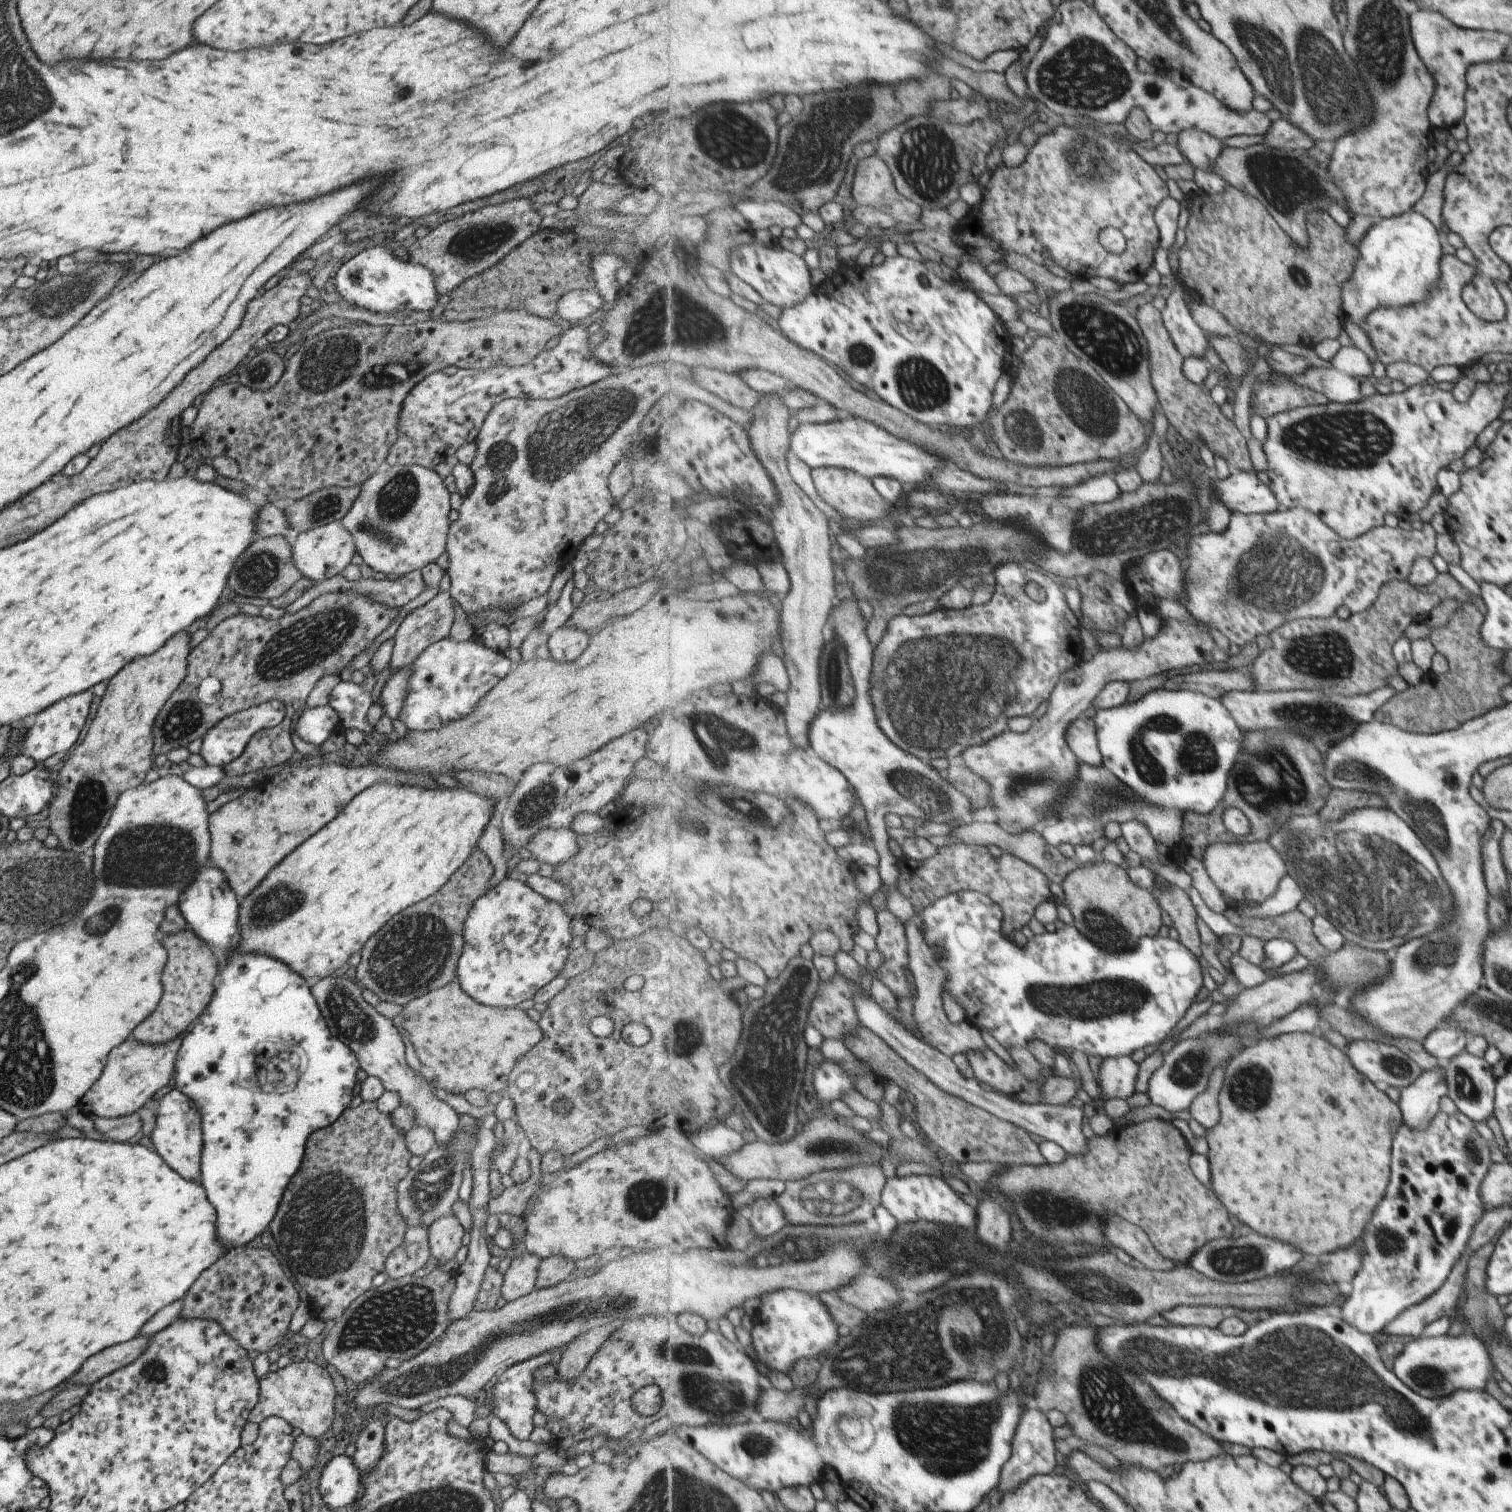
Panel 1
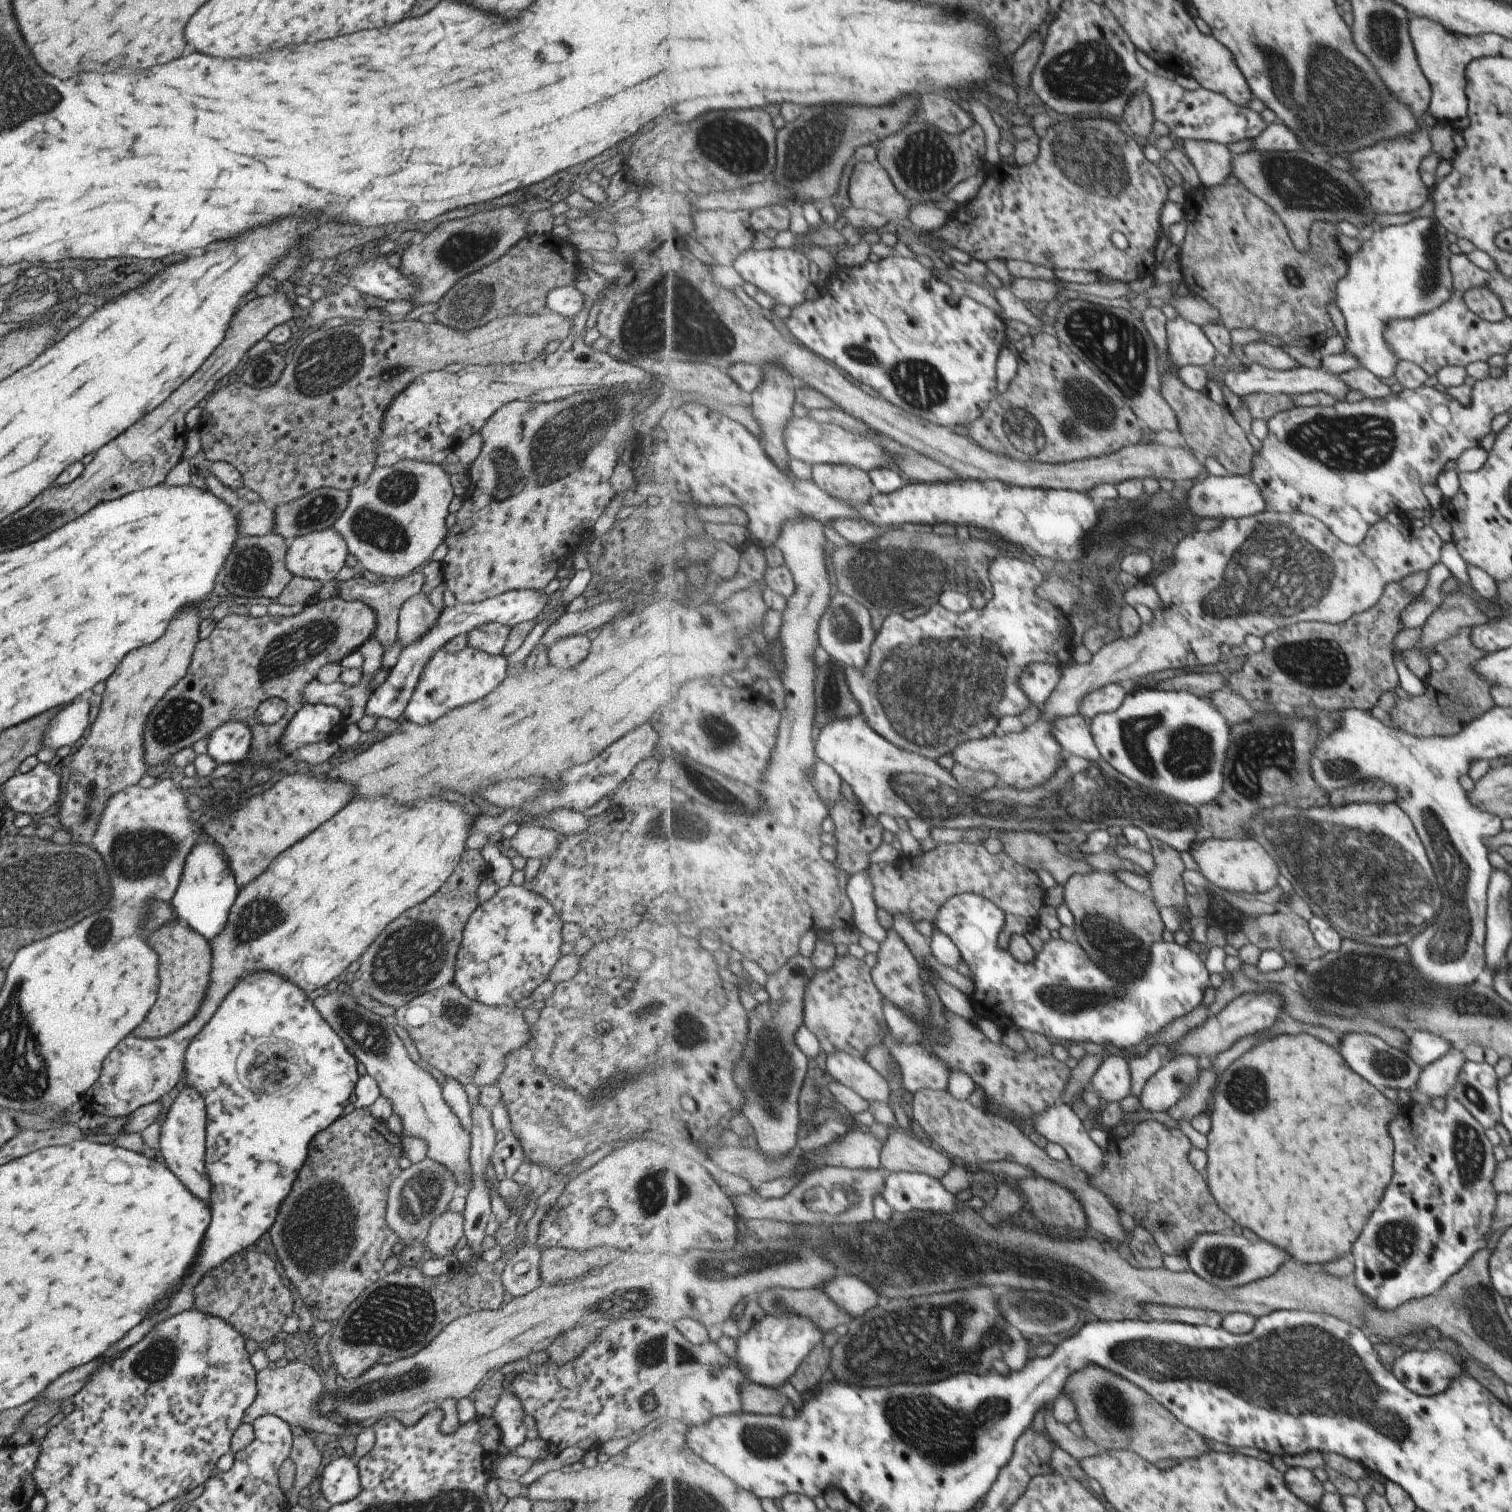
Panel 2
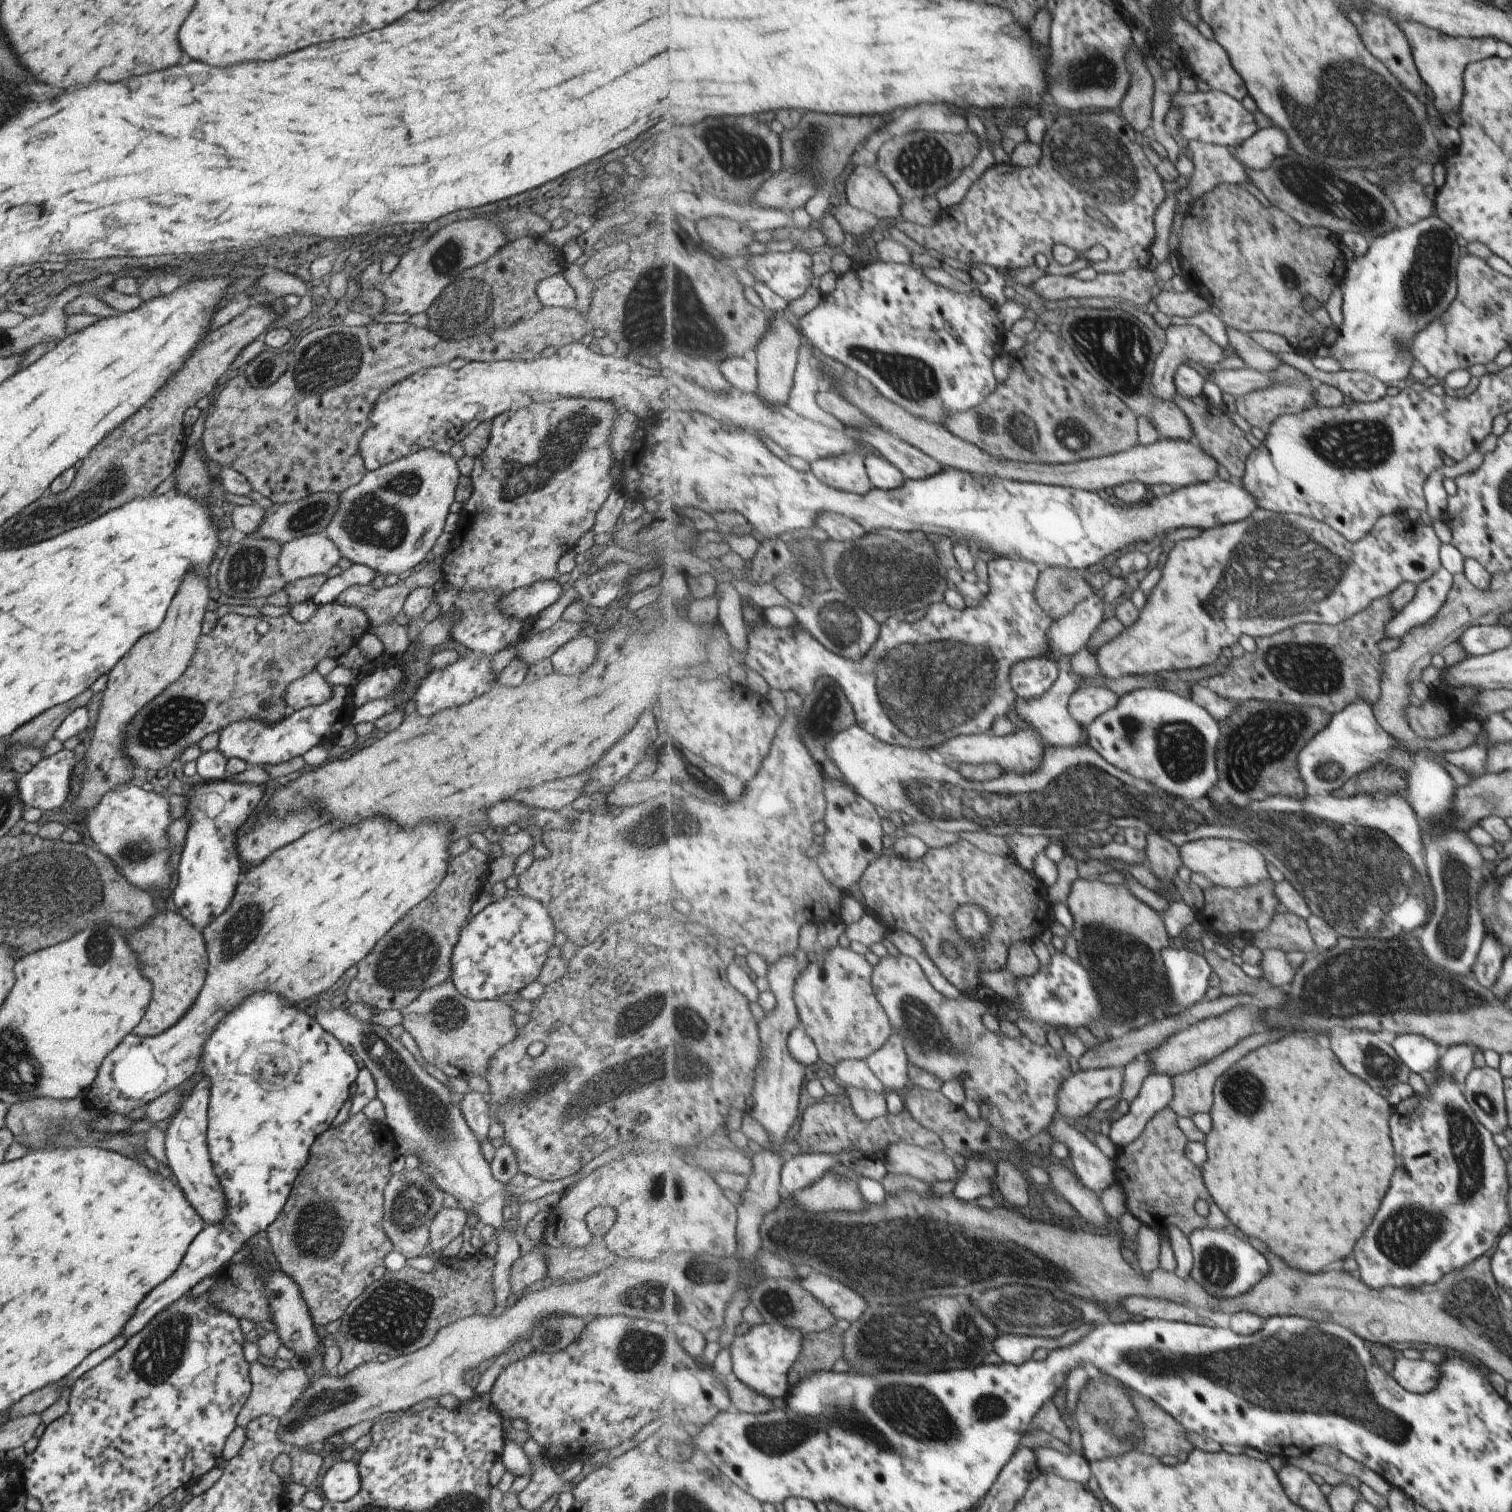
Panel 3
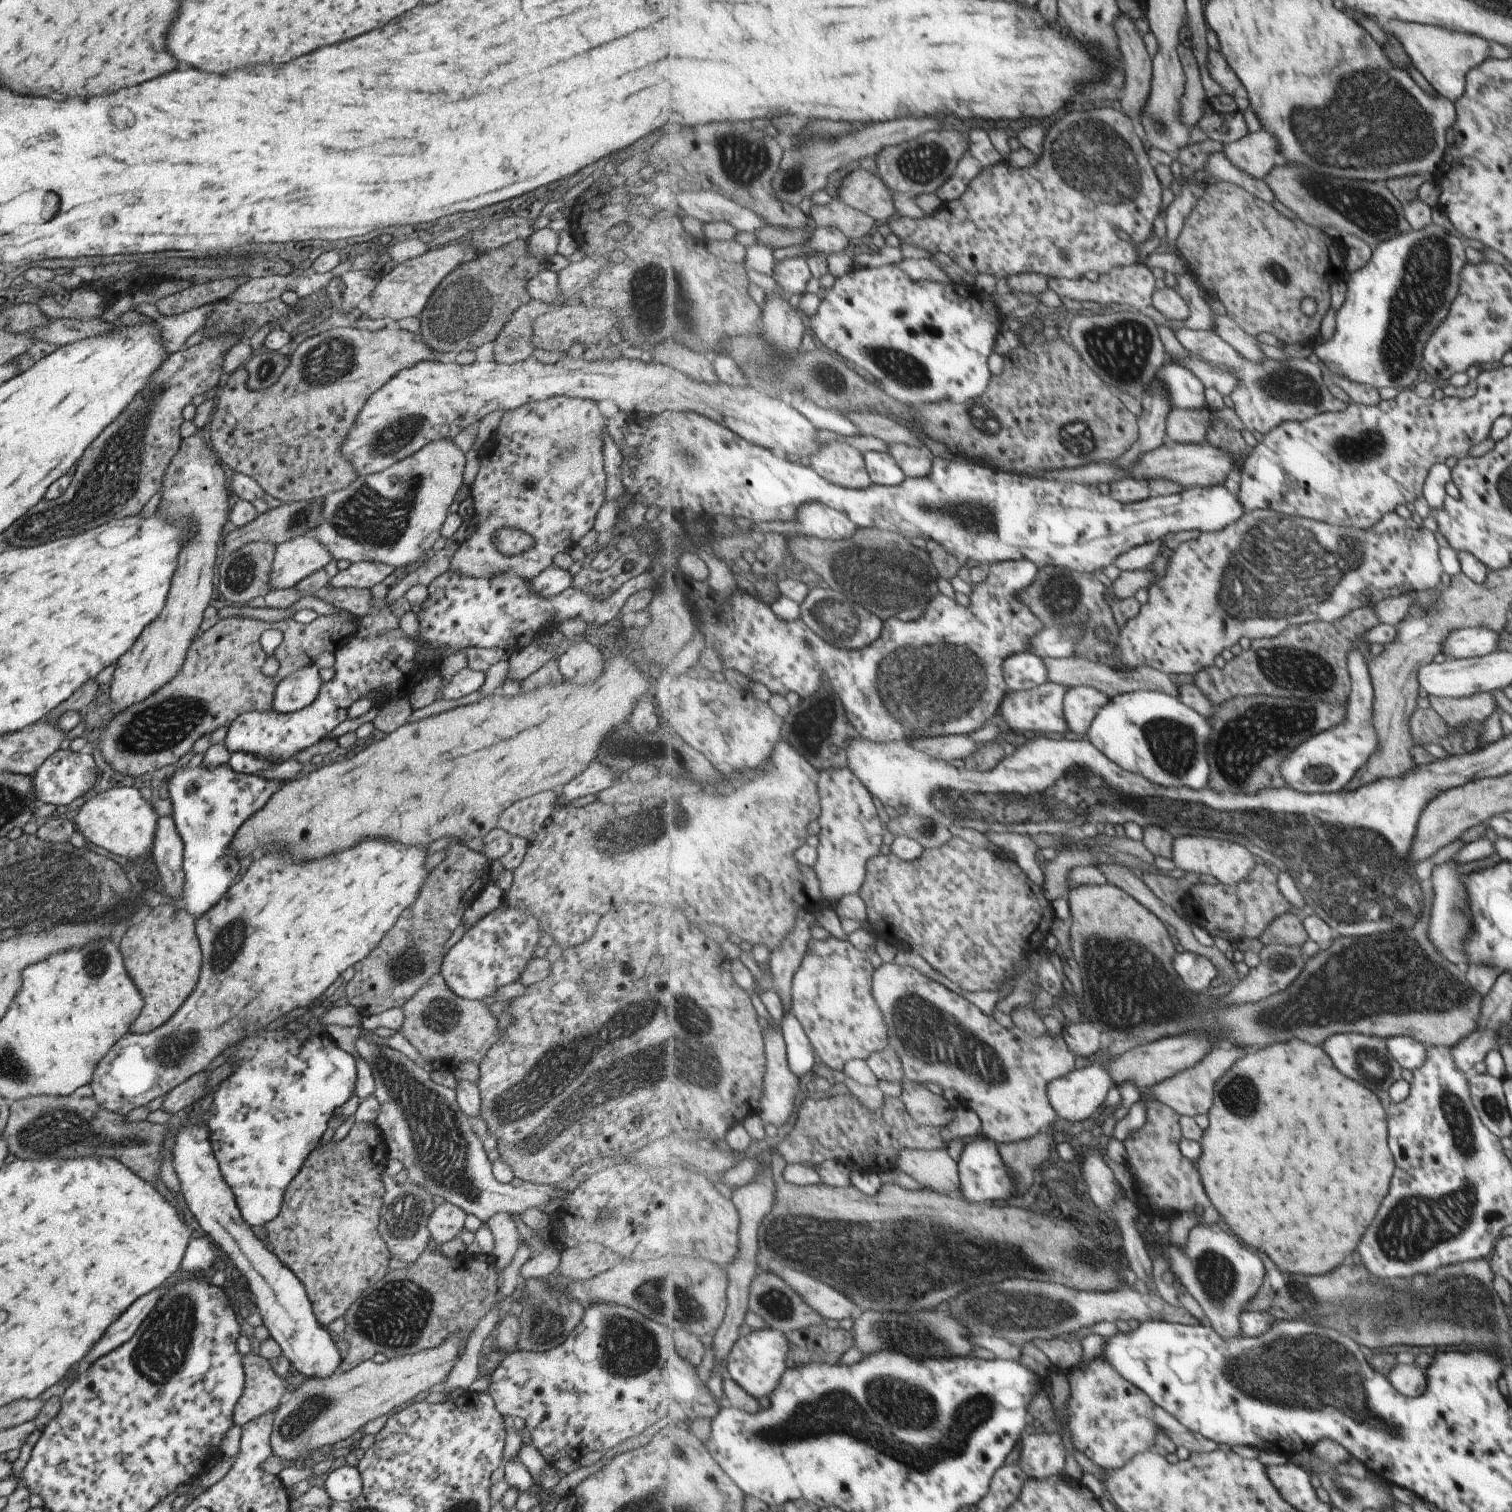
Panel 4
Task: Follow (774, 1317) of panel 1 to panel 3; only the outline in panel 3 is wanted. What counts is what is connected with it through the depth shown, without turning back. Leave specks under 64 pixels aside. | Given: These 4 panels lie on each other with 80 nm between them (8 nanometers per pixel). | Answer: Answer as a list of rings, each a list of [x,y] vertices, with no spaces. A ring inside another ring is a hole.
[[[764,1323],[753,1326],[747,1334],[737,1336],[731,1347],[733,1369],[750,1388],[758,1390],[770,1398],[786,1398],[790,1394],[790,1372],[798,1364],[803,1348],[803,1337],[806,1335],[800,1328],[786,1324]]]

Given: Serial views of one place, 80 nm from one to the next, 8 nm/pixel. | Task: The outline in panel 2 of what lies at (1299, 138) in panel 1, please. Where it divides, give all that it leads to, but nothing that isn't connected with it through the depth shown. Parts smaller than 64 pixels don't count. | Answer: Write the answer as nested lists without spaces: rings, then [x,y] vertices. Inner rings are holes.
[[[1272,123],[1260,137],[1253,141],[1250,151],[1299,152],[1302,149],[1303,144],[1300,139],[1286,123]]]

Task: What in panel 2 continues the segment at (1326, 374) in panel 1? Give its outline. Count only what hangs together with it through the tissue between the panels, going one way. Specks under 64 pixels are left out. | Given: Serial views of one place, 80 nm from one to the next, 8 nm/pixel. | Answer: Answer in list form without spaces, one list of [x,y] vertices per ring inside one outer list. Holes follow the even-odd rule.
[[[1253,363],[1250,368],[1235,368],[1225,376],[1225,384],[1239,397],[1244,398],[1254,392],[1270,392],[1281,395],[1284,393],[1299,395],[1316,391],[1329,392],[1338,401],[1344,401],[1349,386],[1338,378],[1338,375],[1326,372],[1322,368],[1294,367],[1289,371],[1275,371],[1258,363]]]

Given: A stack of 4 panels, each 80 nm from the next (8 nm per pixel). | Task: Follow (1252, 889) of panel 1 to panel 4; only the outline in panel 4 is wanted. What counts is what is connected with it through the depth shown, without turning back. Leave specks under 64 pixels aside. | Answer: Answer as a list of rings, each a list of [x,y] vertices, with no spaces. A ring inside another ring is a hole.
[[[1187,835],[1186,838],[1175,838],[1174,863],[1188,873],[1215,877],[1222,885],[1236,886],[1240,882],[1246,882],[1252,877],[1254,870],[1258,868],[1254,854],[1247,846],[1221,840],[1212,836]]]

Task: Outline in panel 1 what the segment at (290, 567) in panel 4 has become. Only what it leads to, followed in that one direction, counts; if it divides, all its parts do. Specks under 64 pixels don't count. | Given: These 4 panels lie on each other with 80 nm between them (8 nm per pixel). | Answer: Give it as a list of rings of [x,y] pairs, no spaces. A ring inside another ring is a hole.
[[[334,521],[326,526],[297,534],[291,543],[291,561],[304,577],[312,579],[314,583],[340,574],[350,564],[355,553],[353,536],[349,530],[346,530],[341,521]]]

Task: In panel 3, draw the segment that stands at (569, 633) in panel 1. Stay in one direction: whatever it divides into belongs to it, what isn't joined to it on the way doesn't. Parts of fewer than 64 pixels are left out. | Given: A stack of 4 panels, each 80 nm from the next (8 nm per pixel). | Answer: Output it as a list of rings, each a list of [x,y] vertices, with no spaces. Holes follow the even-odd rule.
[[[589,636],[572,638],[570,642],[554,650],[554,654],[550,656],[553,670],[564,676],[580,676],[596,660],[596,652],[598,652],[596,646],[597,640]]]

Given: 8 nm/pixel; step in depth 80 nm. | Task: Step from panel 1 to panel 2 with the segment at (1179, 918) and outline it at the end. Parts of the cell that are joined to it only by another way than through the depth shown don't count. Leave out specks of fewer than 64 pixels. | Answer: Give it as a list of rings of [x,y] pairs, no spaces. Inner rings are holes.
[[[1151,837],[1155,869],[1150,874],[1151,895],[1159,907],[1189,908],[1188,890],[1184,884],[1187,866],[1182,851],[1163,839]]]

